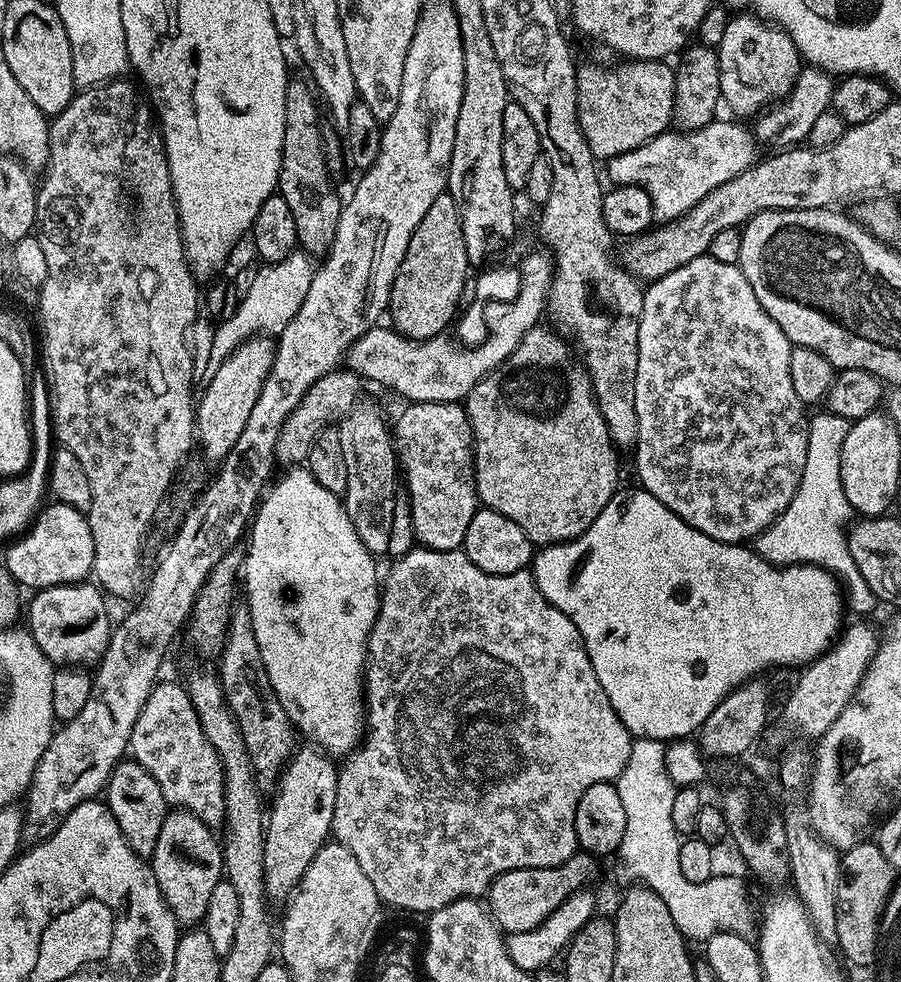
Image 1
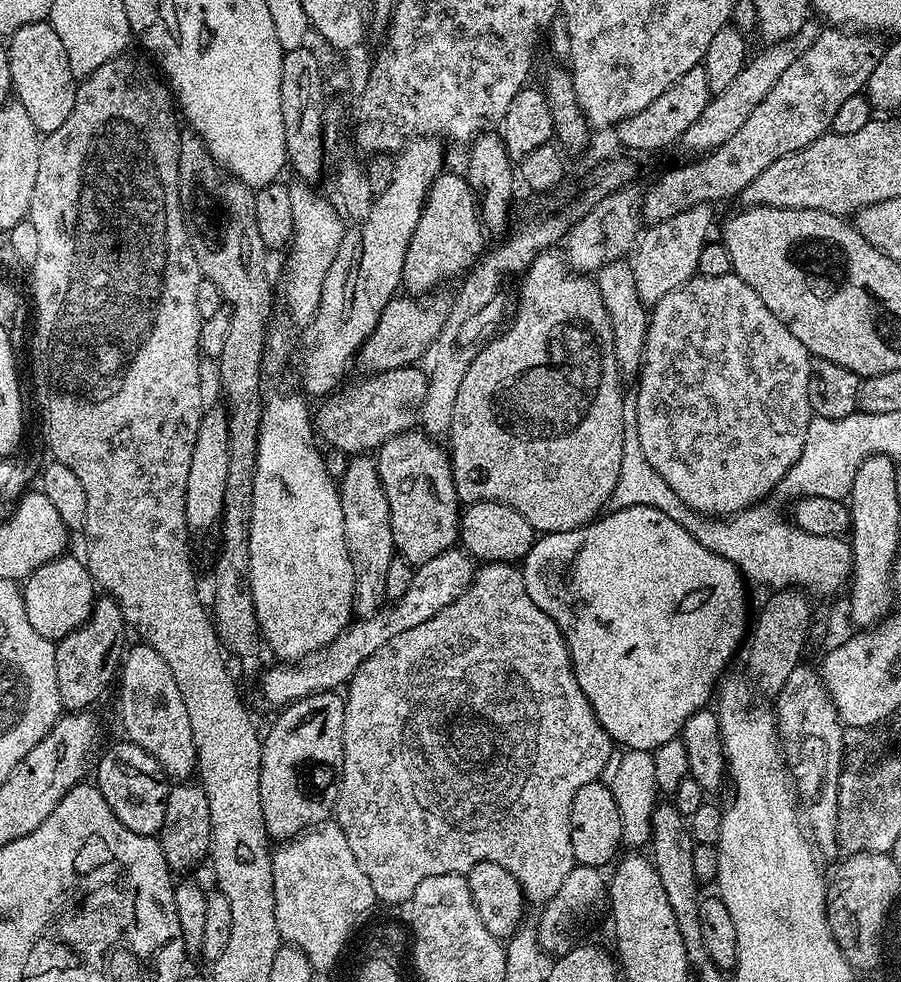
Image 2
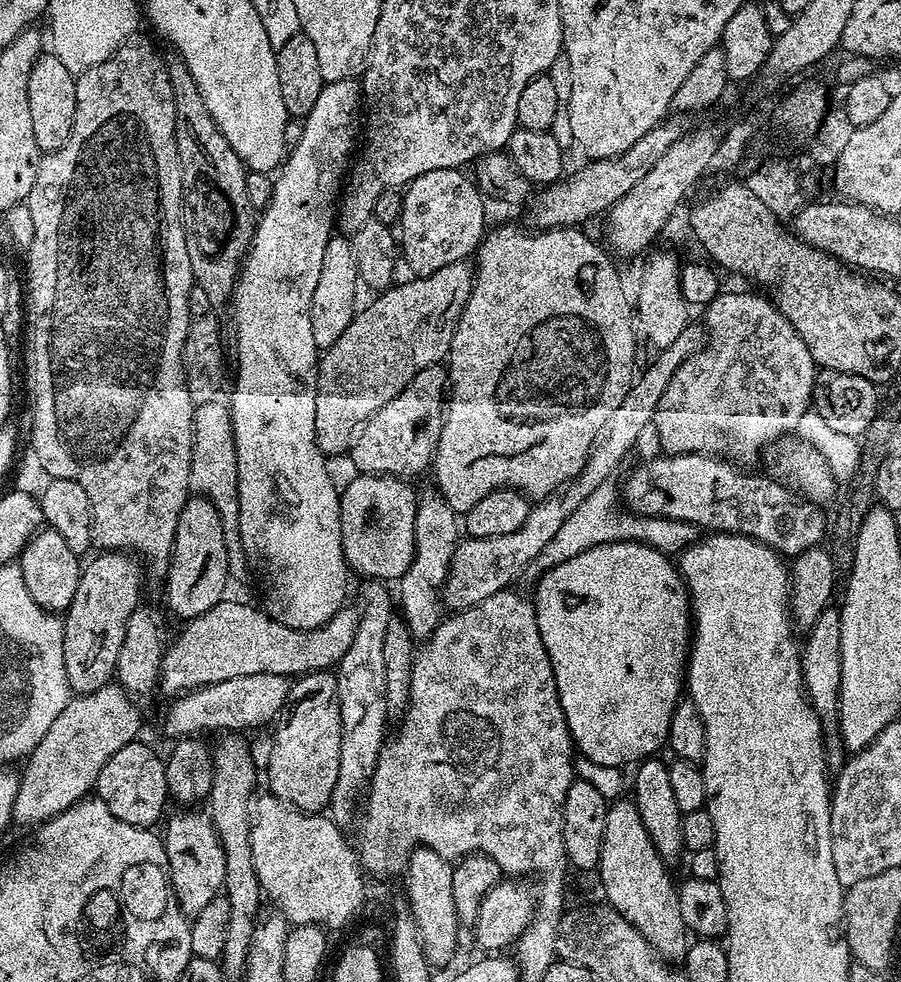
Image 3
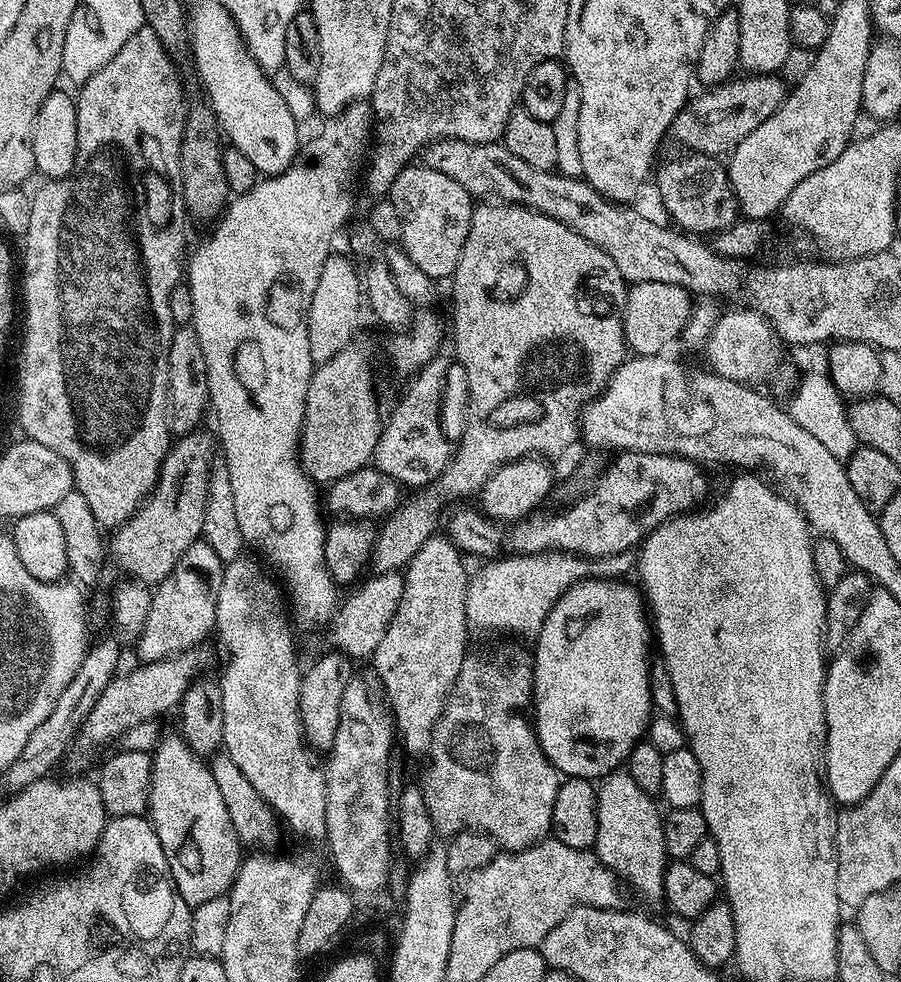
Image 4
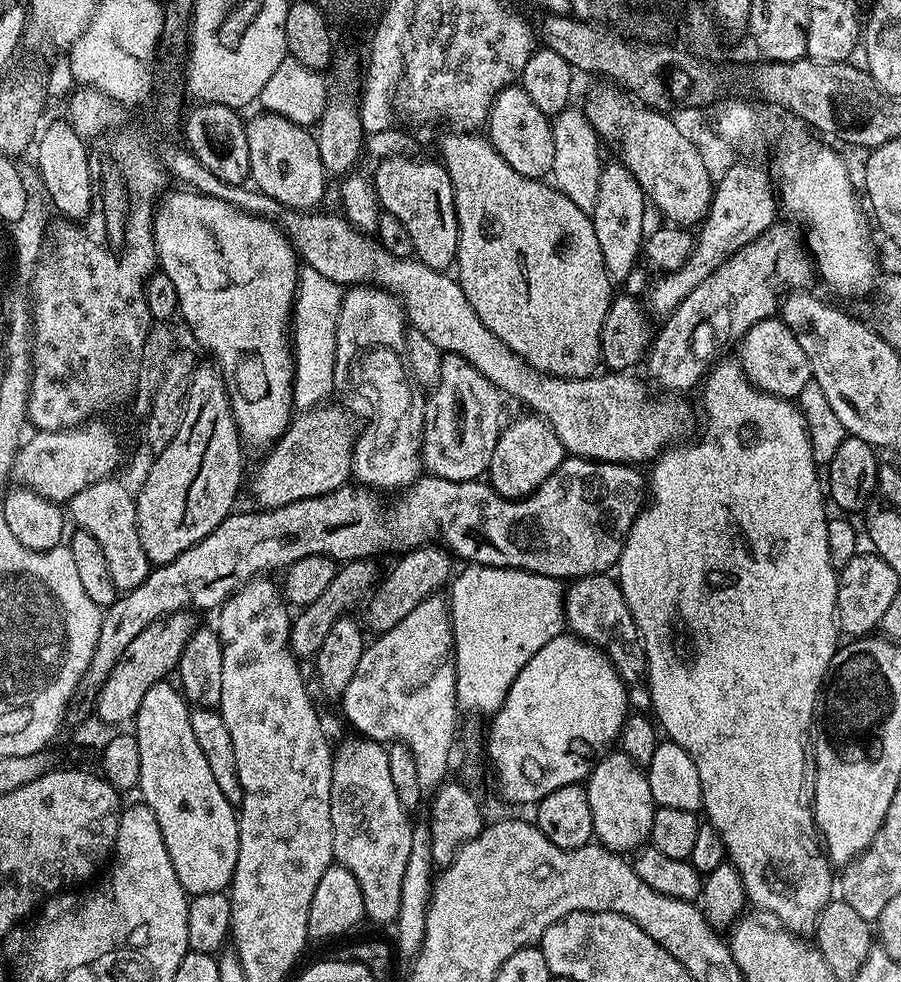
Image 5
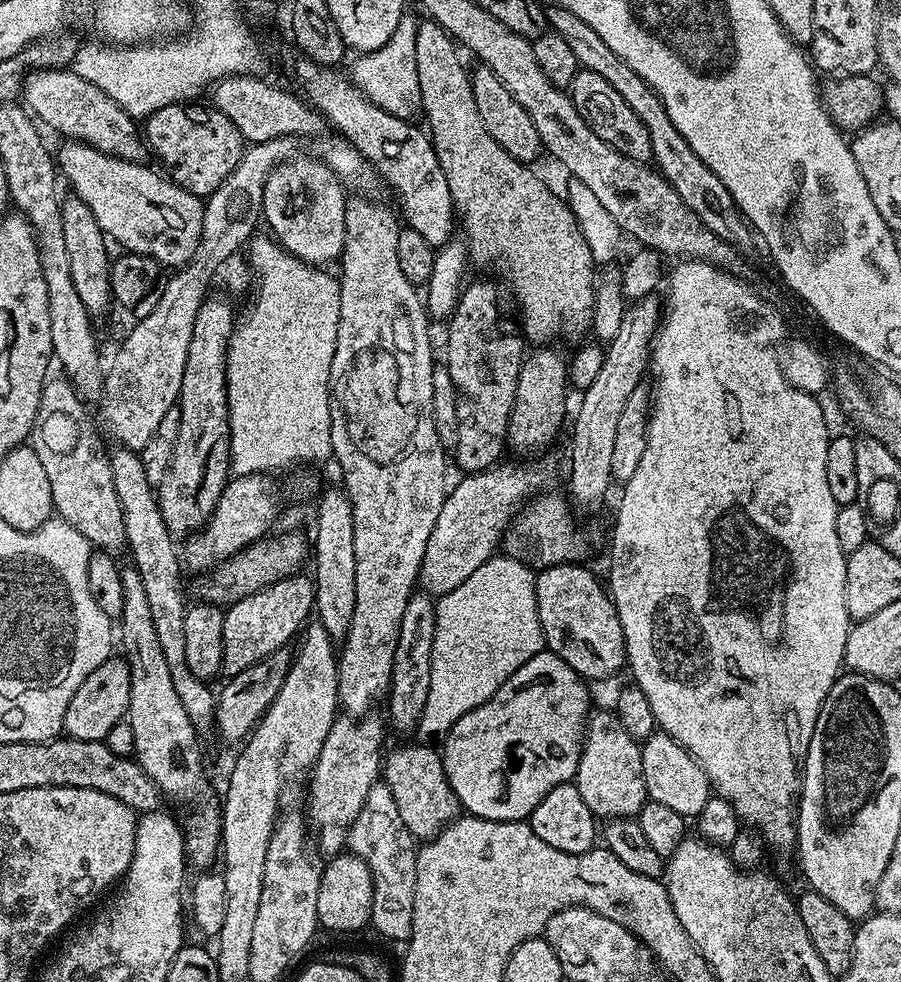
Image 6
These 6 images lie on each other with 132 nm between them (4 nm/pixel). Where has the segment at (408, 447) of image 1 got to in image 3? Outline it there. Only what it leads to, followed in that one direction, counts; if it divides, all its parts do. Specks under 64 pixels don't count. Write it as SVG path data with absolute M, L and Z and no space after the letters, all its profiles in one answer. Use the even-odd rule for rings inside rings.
M356 474L353 475L353 480L348 485L343 485L340 492L340 537L342 538L342 550L344 551L344 561L348 563L349 569L353 573L356 572L360 578L375 578L381 582L399 582L410 569L410 564L415 556L415 514L416 514L416 501L417 489L412 489L407 479L398 476L374 476L371 474Z

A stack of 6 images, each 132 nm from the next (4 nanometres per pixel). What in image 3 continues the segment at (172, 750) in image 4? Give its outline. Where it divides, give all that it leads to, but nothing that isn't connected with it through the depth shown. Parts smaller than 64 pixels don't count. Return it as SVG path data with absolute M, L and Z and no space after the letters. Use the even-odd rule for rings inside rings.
M180 810L177 816L169 815L163 825L162 839L164 841L164 853L168 859L168 882L172 885L172 891L176 897L176 904L185 917L191 918L203 910L209 902L214 902L216 896L221 895L224 879L226 878L226 864L224 862L224 851L220 845L218 834L214 830L212 820L200 810Z

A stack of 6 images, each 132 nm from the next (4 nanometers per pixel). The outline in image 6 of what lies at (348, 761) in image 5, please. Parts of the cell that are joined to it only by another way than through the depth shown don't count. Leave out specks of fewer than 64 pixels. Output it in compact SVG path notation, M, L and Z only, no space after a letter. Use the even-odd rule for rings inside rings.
M383 782L373 784L364 799L356 821L348 831L347 851L362 858L372 875L374 898L372 899L371 927L377 928L388 940L406 942L412 937L414 918L414 874L416 873L417 841L406 830L394 796Z

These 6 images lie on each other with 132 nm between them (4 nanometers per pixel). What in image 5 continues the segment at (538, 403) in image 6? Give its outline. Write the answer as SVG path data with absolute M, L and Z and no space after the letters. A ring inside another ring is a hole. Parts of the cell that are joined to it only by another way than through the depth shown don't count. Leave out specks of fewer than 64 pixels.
M535 414L520 416L517 420L509 419L500 429L500 437L494 446L494 454L490 454L490 466L486 473L487 483L502 498L520 500L531 492L536 492L554 470L566 458L562 442L558 442L558 434L548 423Z

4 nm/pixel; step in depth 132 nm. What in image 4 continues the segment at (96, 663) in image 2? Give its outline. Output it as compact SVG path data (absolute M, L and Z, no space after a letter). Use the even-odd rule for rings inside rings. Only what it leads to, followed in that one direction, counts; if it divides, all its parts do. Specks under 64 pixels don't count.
M204 430L181 435L168 449L151 494L125 524L111 533L111 559L113 556L117 566L131 579L149 586L161 584L170 570L174 570L178 558L195 540L201 539L203 516L207 510L208 479L214 471L214 440L209 436Z

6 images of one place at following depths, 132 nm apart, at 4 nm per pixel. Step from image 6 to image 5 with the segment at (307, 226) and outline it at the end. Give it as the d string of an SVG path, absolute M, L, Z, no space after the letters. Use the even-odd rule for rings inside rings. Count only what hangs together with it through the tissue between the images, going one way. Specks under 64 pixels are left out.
M264 110L260 114L261 116L254 117L252 121L249 119L244 129L250 154L248 171L251 183L259 188L262 194L270 194L270 198L274 198L289 210L315 209L316 203L324 196L324 179L326 179L315 135L305 125L288 120L279 111Z

